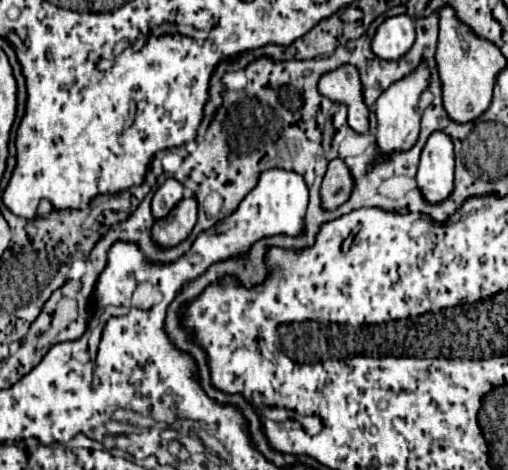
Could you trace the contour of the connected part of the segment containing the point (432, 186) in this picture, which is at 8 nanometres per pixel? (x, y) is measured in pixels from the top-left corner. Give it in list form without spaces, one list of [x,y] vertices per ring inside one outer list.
[[[434,132],[420,156],[416,184],[430,204],[444,202],[454,190],[454,146],[444,132]]]

